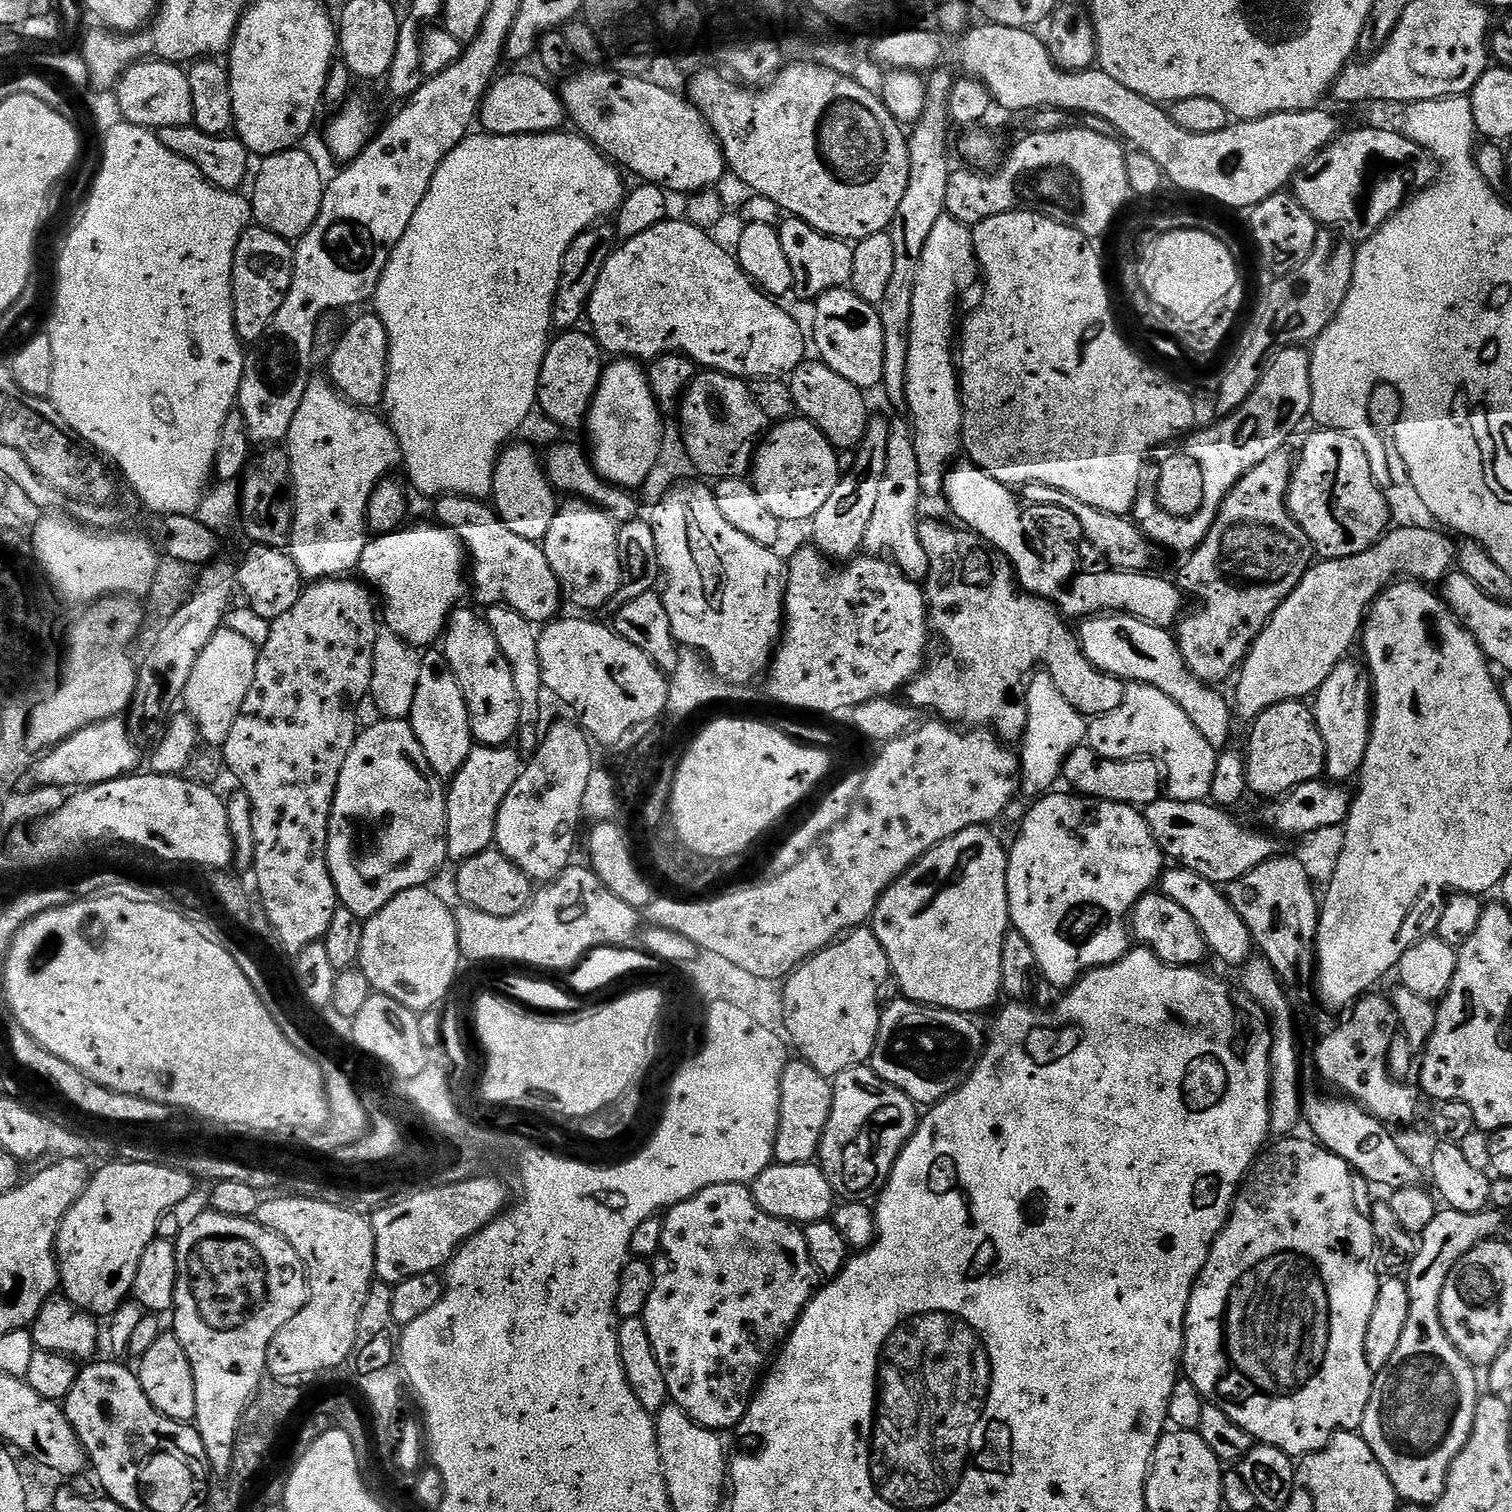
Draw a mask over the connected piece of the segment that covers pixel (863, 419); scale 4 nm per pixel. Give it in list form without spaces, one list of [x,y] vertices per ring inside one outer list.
[[[808,358],[790,373],[790,383],[797,413],[803,419],[809,420],[828,439],[833,448],[837,450],[859,448],[862,438],[868,432],[870,413],[868,413],[868,404],[864,401],[865,393],[858,386],[854,386],[854,382],[846,382],[842,374],[834,374],[834,370],[830,370],[830,366],[826,366],[819,359]]]

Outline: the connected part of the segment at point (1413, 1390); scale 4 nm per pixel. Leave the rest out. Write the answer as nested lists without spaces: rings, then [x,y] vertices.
[[[1447,1206],[1441,1207],[1435,1214],[1434,1219],[1430,1221],[1430,1226],[1426,1226],[1424,1232],[1419,1233],[1418,1247],[1416,1255],[1413,1256],[1411,1264],[1406,1269],[1406,1283],[1408,1285],[1408,1297],[1410,1298],[1410,1318],[1406,1318],[1406,1330],[1402,1330],[1402,1339],[1398,1342],[1398,1350],[1394,1350],[1394,1354],[1390,1357],[1390,1362],[1386,1362],[1386,1366],[1381,1372],[1375,1373],[1372,1381],[1372,1393],[1370,1394],[1370,1402],[1366,1406],[1366,1414],[1362,1418],[1358,1429],[1359,1435],[1370,1446],[1370,1450],[1374,1454],[1374,1458],[1378,1458],[1380,1468],[1390,1478],[1390,1482],[1394,1486],[1397,1497],[1405,1505],[1409,1504],[1437,1504],[1442,1498],[1444,1487],[1448,1485],[1448,1472],[1452,1469],[1453,1462],[1458,1458],[1458,1454],[1462,1454],[1462,1450],[1466,1446],[1466,1442],[1470,1438],[1470,1434],[1474,1430],[1474,1414],[1476,1413],[1476,1404],[1480,1400],[1481,1389],[1476,1389],[1476,1372],[1474,1365],[1467,1360],[1458,1350],[1458,1346],[1454,1346],[1454,1342],[1450,1342],[1450,1338],[1446,1334],[1446,1330],[1442,1326],[1442,1318],[1440,1317],[1440,1295],[1446,1286],[1446,1278],[1450,1278],[1450,1274],[1454,1270],[1454,1266],[1469,1252],[1474,1250],[1476,1245],[1481,1244],[1484,1240],[1491,1240],[1499,1237],[1500,1223],[1504,1220],[1505,1213],[1500,1210],[1485,1210],[1483,1212],[1463,1212],[1462,1210],[1454,1210]]]

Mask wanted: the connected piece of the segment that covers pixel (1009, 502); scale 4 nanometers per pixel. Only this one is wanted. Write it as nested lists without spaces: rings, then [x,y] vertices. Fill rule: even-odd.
[[[962,460],[951,465],[945,472],[942,496],[943,499],[946,498],[946,502],[955,518],[968,527],[965,529],[968,529],[973,535],[982,537],[988,544],[1007,557],[1012,564],[1017,584],[1020,585],[1022,590],[1025,590],[1028,584],[1032,584],[1032,580],[1040,580],[1040,568],[1044,568],[1044,564],[1040,564],[1040,560],[1036,560],[1036,556],[1056,556],[1056,544],[1051,538],[1044,538],[1041,544],[1029,544],[1026,538],[1024,516],[1020,506],[1021,501],[1018,496],[1016,498],[1013,492],[1015,491],[1009,485],[999,483],[992,475],[986,474],[972,461]]]

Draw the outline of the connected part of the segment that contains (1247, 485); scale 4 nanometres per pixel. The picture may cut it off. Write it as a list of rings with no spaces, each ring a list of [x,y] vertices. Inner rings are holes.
[[[1288,450],[1275,452],[1266,458],[1266,462],[1258,462],[1258,466],[1254,466],[1254,470],[1250,470],[1232,487],[1230,494],[1226,494],[1214,518],[1214,526],[1210,526],[1206,538],[1190,558],[1185,559],[1188,561],[1180,572],[1178,587],[1185,597],[1193,596],[1200,605],[1179,621],[1174,635],[1186,666],[1203,684],[1220,686],[1231,672],[1233,675],[1239,669],[1252,643],[1268,625],[1269,618],[1314,563],[1310,538],[1288,512],[1288,487],[1293,467],[1294,456]]]

